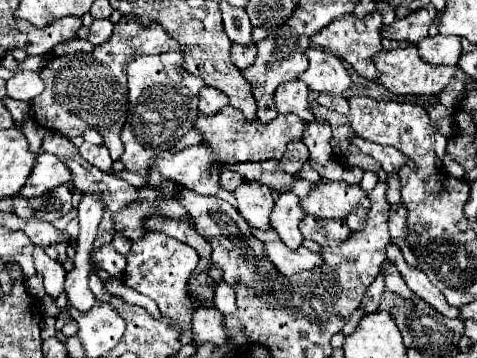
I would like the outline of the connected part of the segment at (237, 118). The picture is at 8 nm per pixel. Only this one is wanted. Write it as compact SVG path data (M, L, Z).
M224 106L218 114L212 116L204 116L202 112L198 112L194 128L202 136L200 144L206 144L212 150L214 162L222 164L236 164L248 160L280 160L286 150L286 144L290 140L302 140L304 134L304 124L296 114L280 114L272 122L260 124L258 119L246 120L240 110L234 110L234 106Z

